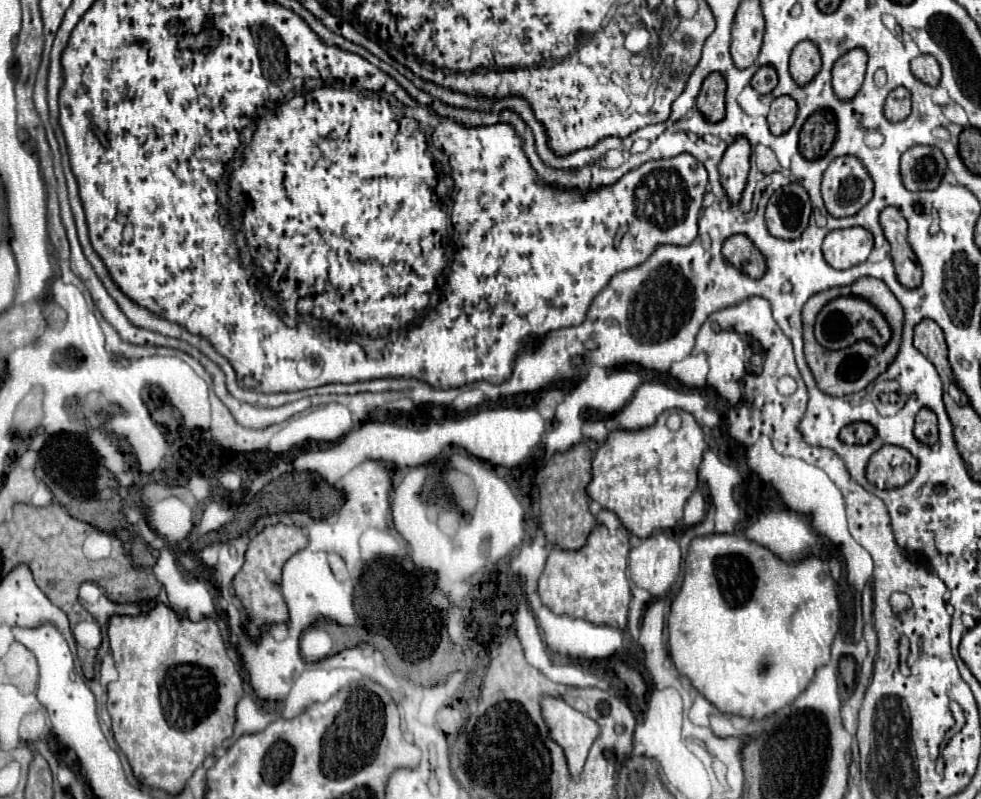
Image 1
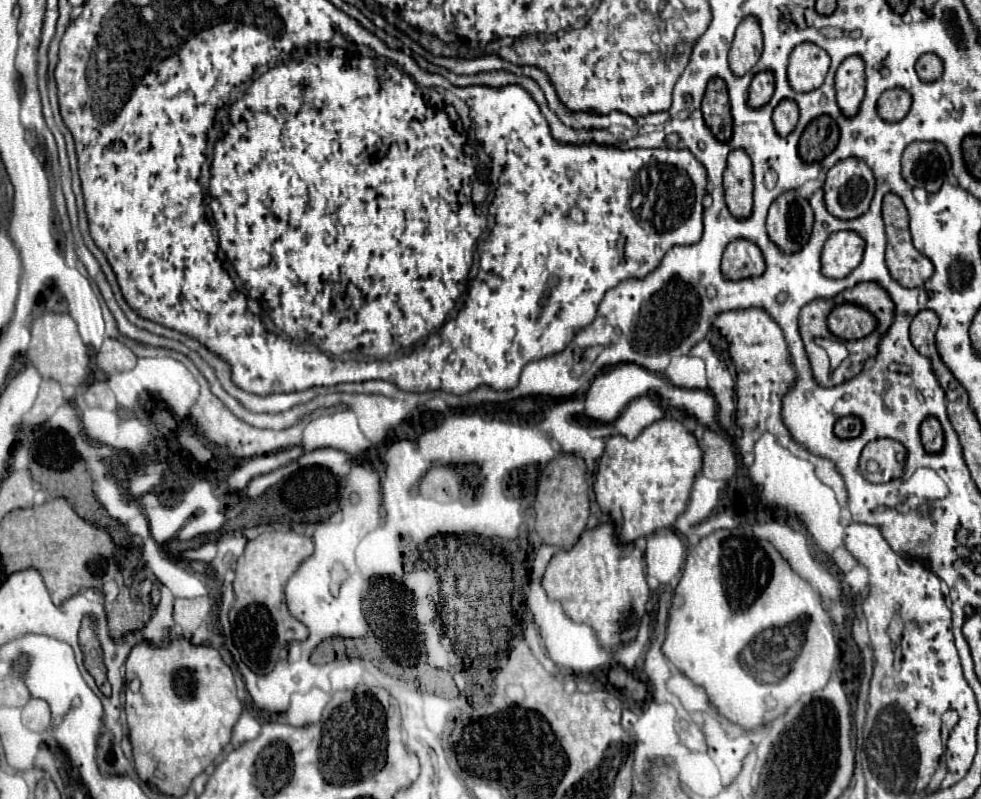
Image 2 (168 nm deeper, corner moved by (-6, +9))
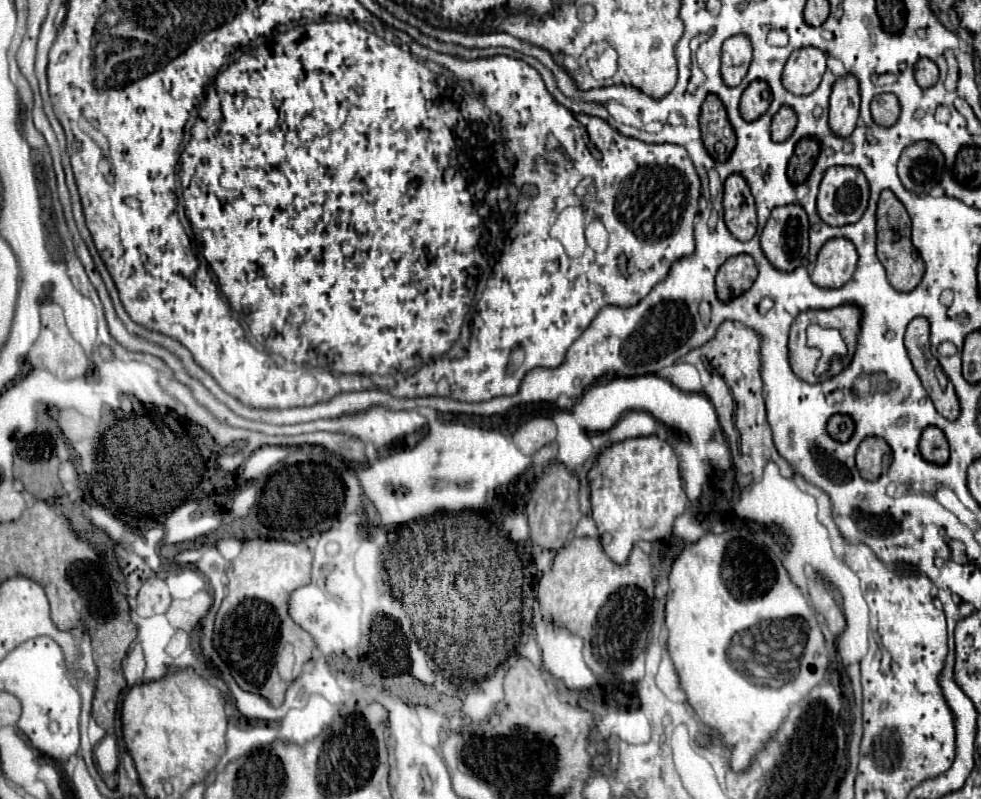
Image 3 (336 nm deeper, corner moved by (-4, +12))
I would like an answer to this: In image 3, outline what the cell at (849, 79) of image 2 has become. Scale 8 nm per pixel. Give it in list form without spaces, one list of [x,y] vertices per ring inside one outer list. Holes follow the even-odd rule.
[[[851,73],[837,77],[831,91],[829,127],[839,137],[849,137],[859,119],[859,81]]]

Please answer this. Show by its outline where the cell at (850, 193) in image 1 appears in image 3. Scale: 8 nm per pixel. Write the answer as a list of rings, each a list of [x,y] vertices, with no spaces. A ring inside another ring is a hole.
[[[829,167],[823,175],[817,213],[827,225],[849,225],[863,217],[869,201],[869,183],[857,167]]]

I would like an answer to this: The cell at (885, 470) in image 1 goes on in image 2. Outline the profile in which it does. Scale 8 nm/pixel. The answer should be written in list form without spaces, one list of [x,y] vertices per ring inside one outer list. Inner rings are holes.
[[[873,440],[869,442],[859,460],[859,470],[869,482],[889,482],[903,476],[907,450],[897,440]]]

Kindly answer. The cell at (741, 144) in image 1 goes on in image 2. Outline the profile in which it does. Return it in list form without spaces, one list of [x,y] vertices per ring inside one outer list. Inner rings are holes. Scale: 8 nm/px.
[[[731,150],[723,176],[725,202],[737,220],[749,218],[753,210],[753,166],[743,150]]]

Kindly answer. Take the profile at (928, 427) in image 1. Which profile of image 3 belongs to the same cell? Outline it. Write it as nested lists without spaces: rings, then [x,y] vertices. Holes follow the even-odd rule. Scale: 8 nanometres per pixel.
[[[925,427],[921,441],[919,441],[919,451],[925,461],[931,463],[945,463],[949,459],[949,445],[939,427]]]

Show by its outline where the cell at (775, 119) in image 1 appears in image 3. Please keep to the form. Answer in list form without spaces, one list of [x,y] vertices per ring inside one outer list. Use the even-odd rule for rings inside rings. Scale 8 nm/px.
[[[783,105],[783,107],[775,113],[775,117],[773,117],[773,127],[771,127],[771,137],[773,137],[773,141],[785,141],[785,139],[793,133],[795,125],[797,125],[797,115],[795,115],[795,111],[793,111],[791,107]]]

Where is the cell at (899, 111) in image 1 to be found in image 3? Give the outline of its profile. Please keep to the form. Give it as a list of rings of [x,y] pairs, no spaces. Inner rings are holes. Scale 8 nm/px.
[[[881,93],[871,101],[871,115],[873,115],[873,121],[883,127],[893,125],[901,115],[899,99],[893,93]]]

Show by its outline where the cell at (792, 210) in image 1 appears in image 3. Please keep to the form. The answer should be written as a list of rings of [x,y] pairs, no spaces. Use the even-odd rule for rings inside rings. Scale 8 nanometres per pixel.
[[[799,203],[775,207],[761,233],[765,257],[781,271],[793,271],[807,263],[809,219]]]

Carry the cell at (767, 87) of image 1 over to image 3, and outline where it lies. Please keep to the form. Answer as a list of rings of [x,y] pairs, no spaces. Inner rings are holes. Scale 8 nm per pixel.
[[[761,79],[753,81],[741,95],[741,103],[739,103],[741,117],[745,121],[755,121],[757,117],[761,117],[769,109],[771,101],[773,101],[773,97],[771,97],[769,85]]]

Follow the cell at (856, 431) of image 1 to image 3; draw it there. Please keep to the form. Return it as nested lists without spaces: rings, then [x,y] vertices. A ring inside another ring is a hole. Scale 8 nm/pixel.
[[[833,415],[827,423],[827,431],[833,439],[837,441],[847,441],[851,439],[853,435],[853,429],[855,429],[855,423],[849,415]]]

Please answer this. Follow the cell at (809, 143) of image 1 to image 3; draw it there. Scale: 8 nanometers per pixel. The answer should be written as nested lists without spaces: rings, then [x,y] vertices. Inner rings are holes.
[[[803,137],[803,139],[799,141],[799,145],[795,145],[795,153],[793,153],[793,157],[789,159],[789,169],[787,169],[787,173],[789,173],[789,177],[791,177],[797,185],[803,183],[803,181],[807,179],[807,175],[811,173],[819,151],[821,151],[821,145],[819,145],[819,141],[813,139],[813,137]]]

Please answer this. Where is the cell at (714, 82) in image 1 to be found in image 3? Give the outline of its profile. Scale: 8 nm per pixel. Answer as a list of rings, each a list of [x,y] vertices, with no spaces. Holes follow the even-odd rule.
[[[707,95],[701,107],[701,135],[705,149],[715,161],[729,159],[735,147],[735,133],[727,119],[727,111],[717,95]]]

